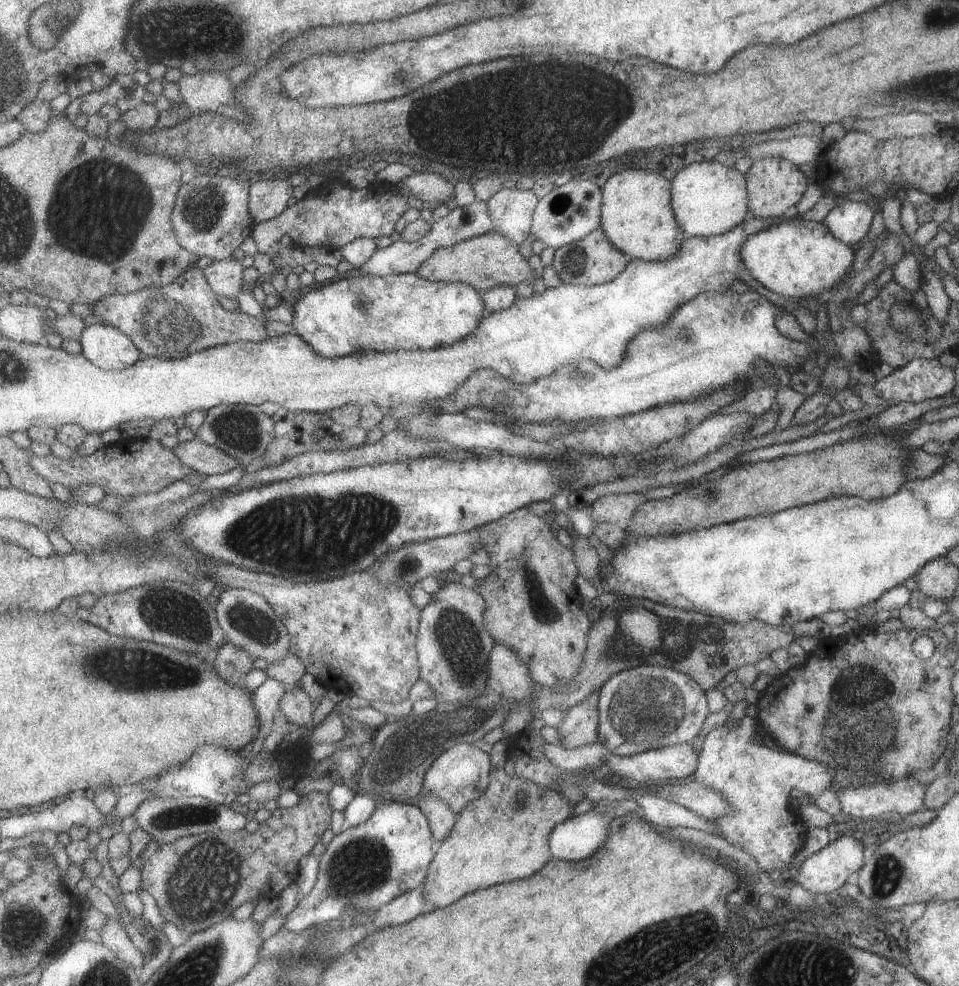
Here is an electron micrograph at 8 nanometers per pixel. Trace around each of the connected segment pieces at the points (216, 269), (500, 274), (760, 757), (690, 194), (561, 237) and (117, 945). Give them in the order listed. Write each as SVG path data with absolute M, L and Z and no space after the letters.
M223 259L213 261L207 268L204 268L204 273L218 295L235 299L241 294L243 284L245 284L243 269L241 260Z
M491 231L475 238L461 241L452 247L443 247L424 262L417 273L427 280L473 285L478 291L502 286L515 287L521 282L533 282L535 270L521 254L519 245L501 231Z
M746 715L733 724L724 723L713 728L705 735L703 748L698 753L698 767L688 780L711 786L715 792L719 790L721 798L731 808L731 812L723 814L719 820L709 822L715 826L715 834L747 852L761 871L783 871L793 865L809 831L800 816L787 804L790 791L795 788L803 793L821 794L831 787L833 768L779 748L755 744L754 732L754 720Z
M713 160L690 163L670 181L670 205L686 237L723 234L749 217L744 174Z
M573 178L568 183L555 187L547 196L540 199L532 233L546 246L552 246L555 250L583 240L592 230L600 228L601 205L602 192L597 185Z
M107 917L105 926L99 932L101 940L111 947L123 960L140 970L148 960L139 948L135 947L124 924L116 918Z

